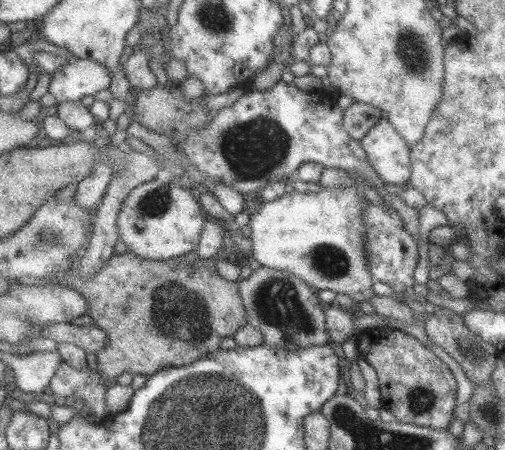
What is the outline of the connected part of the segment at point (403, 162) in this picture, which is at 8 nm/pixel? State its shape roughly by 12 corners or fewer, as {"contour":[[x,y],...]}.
{"contour":[[381,118],[358,142],[386,186],[411,177],[410,146]]}

